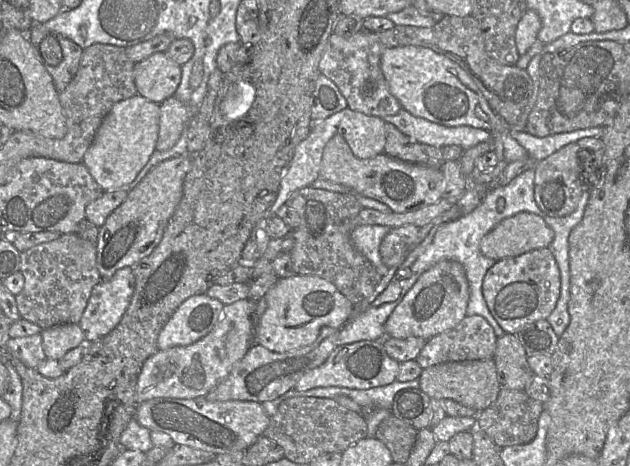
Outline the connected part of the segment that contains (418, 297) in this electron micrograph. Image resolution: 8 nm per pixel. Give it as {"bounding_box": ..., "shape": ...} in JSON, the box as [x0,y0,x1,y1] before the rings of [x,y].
{"bounding_box":[384,261,469,340],"shape":[[[439,261],[420,275],[392,311],[384,325],[385,337],[429,340],[456,326],[466,316],[468,301],[469,284],[463,266],[455,261]]]}

